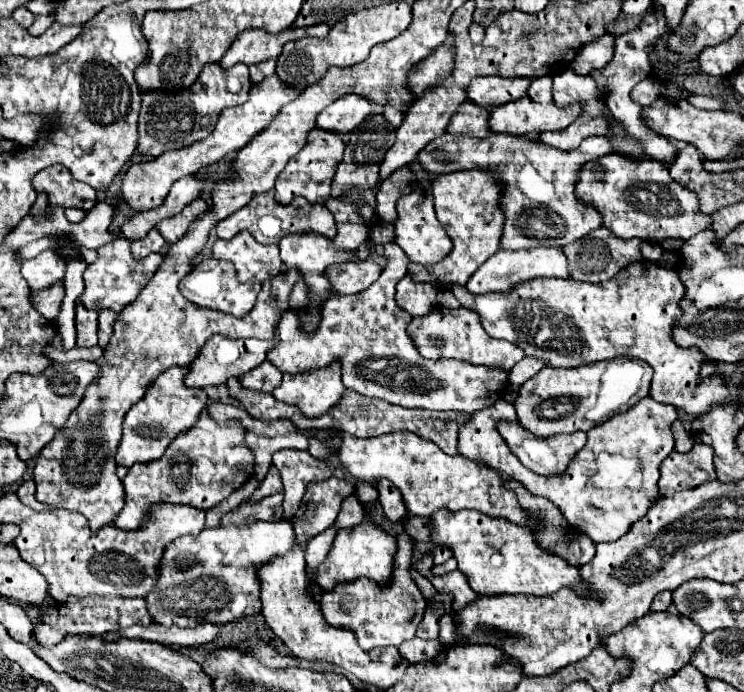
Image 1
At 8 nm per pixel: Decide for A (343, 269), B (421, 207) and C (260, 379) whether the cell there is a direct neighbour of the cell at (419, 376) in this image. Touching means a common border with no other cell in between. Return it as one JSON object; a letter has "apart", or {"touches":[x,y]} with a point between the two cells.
{"A":{"touches":[363,289]},"B":{"touches":[402,250]},"C":{"touches":[274,365]}}

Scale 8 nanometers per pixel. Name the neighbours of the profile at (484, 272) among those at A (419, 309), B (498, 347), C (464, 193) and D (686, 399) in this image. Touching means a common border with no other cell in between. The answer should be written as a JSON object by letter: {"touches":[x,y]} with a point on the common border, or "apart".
{"A":"apart","B":"apart","C":{"touches":[480,266]},"D":{"touches":[515,287]}}

